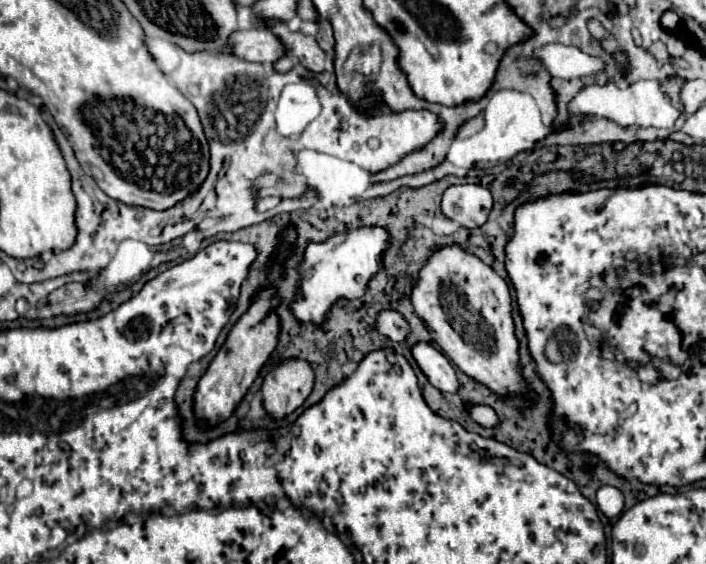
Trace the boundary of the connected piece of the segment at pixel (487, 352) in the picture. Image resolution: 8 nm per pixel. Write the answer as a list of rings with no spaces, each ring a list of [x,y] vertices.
[[[453,243],[441,249],[435,249],[427,263],[419,269],[417,279],[411,291],[411,305],[419,319],[425,323],[433,341],[447,353],[447,357],[469,377],[487,385],[499,395],[519,395],[519,397],[535,397],[527,391],[525,381],[519,369],[519,341],[515,339],[515,327],[511,317],[511,295],[509,285],[477,255],[465,251],[465,247]]]

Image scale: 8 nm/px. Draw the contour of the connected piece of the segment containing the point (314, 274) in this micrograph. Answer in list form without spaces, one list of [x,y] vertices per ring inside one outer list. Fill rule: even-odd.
[[[361,227],[343,235],[333,235],[325,243],[311,243],[301,263],[301,291],[293,305],[299,321],[321,323],[333,301],[339,297],[357,299],[367,291],[371,275],[379,269],[379,255],[389,247],[389,233],[381,227]]]

